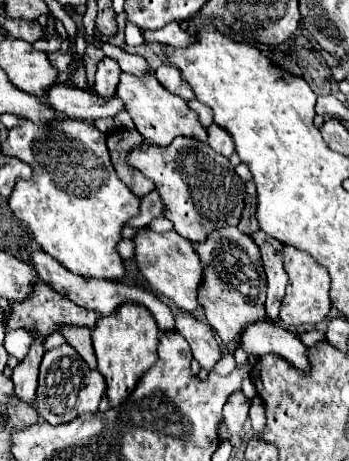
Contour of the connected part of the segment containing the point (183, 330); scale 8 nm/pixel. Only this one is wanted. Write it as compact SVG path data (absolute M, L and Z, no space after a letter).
M178 311L174 315L176 319L176 329L178 333L188 341L188 345L192 347L192 355L194 359L204 367L204 369L212 369L216 365L216 361L220 359L220 345L214 337L214 329L208 323L198 321L194 315Z

